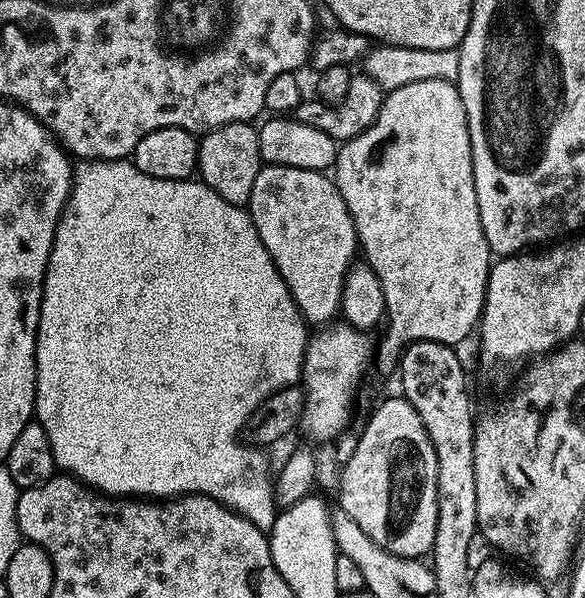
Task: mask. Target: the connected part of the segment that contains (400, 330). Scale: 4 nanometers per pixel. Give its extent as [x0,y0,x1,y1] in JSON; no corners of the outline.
[335,80,491,347]

